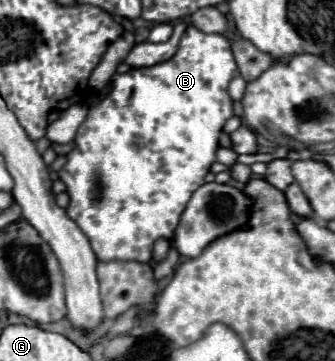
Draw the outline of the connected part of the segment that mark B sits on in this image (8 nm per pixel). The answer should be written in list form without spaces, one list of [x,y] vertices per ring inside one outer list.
[[[188,26],[170,60],[152,68],[132,68],[126,74],[116,74],[112,78],[112,92],[90,108],[58,176],[70,196],[66,214],[88,236],[100,262],[150,262],[156,240],[166,238],[172,242],[186,202],[204,184],[204,176],[216,160],[222,126],[232,116],[228,82],[236,74],[238,68],[228,38],[222,34],[204,34]]]

